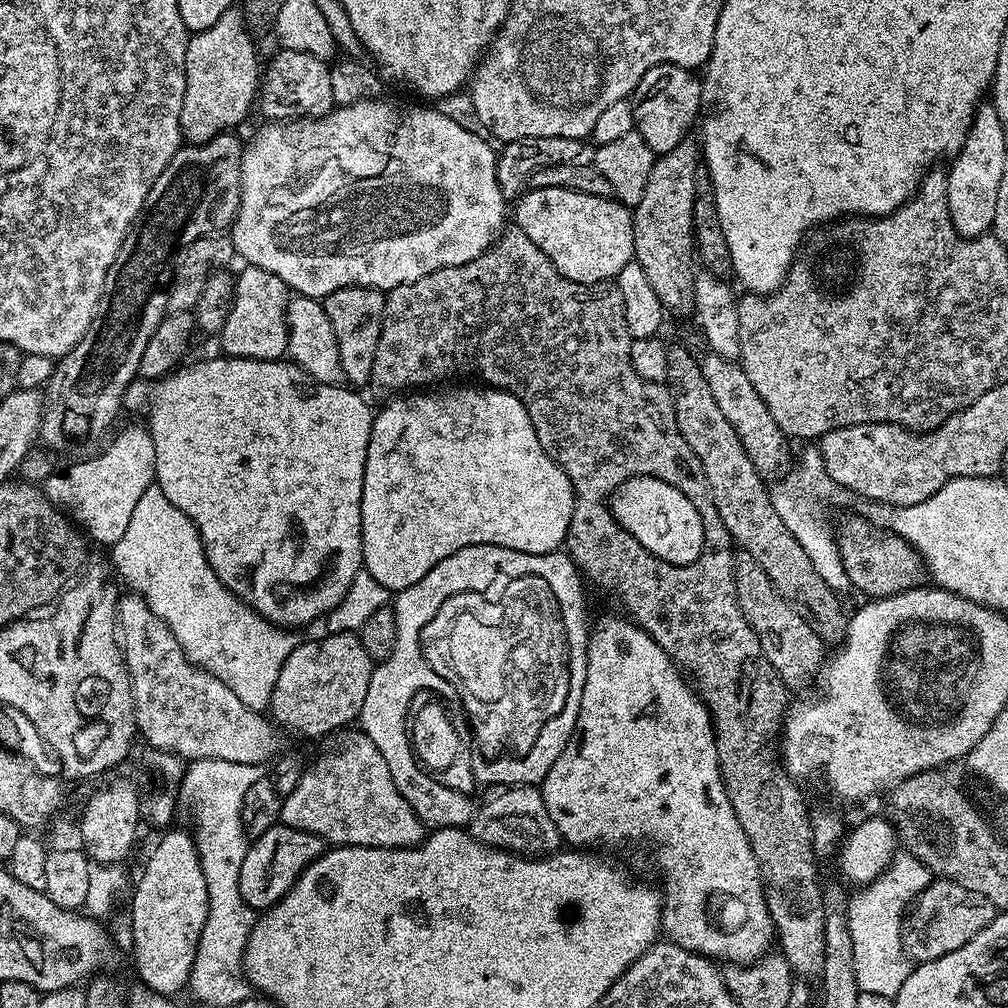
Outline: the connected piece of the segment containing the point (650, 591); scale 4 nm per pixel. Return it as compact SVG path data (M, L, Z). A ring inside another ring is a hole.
M508 226L478 258L458 266L439 268L414 282L399 284L387 289L384 298L382 334L378 338L378 350L374 350L374 368L370 384L371 387L381 388L384 392L392 392L388 394L400 394L405 390L415 389L417 386L432 386L437 382L447 381L444 380L447 376L461 372L464 376L477 376L480 379L477 381L483 382L485 385L514 394L514 398L518 398L518 402L522 402L522 406L526 406L526 414L530 414L530 422L534 422L534 434L538 434L538 442L542 442L542 450L546 450L550 459L570 478L572 488L576 491L574 514L570 518L570 526L568 533L564 536L563 547L570 559L575 562L576 567L579 568L581 576L587 578L591 583L593 580L596 584L601 583L606 588L613 588L614 591L620 592L620 600L630 612L628 614L631 619L639 624L645 632L649 632L658 644L668 652L668 657L674 661L676 667L687 673L694 681L696 691L700 693L701 700L704 701L704 705L712 714L712 729L716 735L720 773L724 779L730 802L734 806L734 814L738 818L742 830L748 836L750 846L754 850L754 858L760 863L760 879L764 882L764 901L768 907L768 913L772 916L772 926L775 939L778 941L779 951L788 959L792 971L797 977L812 976L812 978L816 978L819 977L824 965L824 951L826 950L826 942L824 941L825 889L820 888L820 876L816 873L818 857L816 851L812 849L810 808L804 805L804 800L800 797L800 788L796 785L799 783L789 776L788 769L784 767L781 757L778 755L778 737L781 735L784 726L784 713L787 712L790 703L790 690L784 685L784 679L776 673L774 666L770 666L770 662L766 662L766 654L762 654L762 646L758 646L758 638L754 634L754 630L750 630L750 626L738 606L734 541L731 534L727 532L726 526L723 525L718 510L710 498L706 474L702 474L702 462L698 462L694 450L690 450L690 446L686 446L686 438L682 438L682 434L678 430L678 418L674 418L674 398L670 394L667 383L659 380L643 380L638 374L638 370L634 370L630 358L632 341L630 330L626 330L626 310L622 310L622 294L618 294L618 286L614 282L583 284L566 278L553 266L550 258L546 258L546 254L542 254L542 250L538 250L538 246L534 246L534 242L530 242L530 238L526 238L526 234L520 228ZM635 476L653 476L662 482L670 482L670 486L682 490L682 494L686 494L686 498L690 498L690 502L694 502L698 514L702 514L702 526L704 527L704 549L694 563L686 564L684 567L676 567L662 558L650 554L650 550L646 550L646 546L642 546L642 542L638 542L638 538L631 536L612 517L609 505L606 503L606 497Z

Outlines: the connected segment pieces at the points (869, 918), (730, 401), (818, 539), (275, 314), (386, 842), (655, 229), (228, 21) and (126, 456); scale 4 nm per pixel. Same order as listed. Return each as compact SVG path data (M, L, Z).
M900 850L879 877L864 884L858 890L860 892L851 897L848 925L854 945L855 980L861 992L895 998L898 990L902 990L902 982L906 982L910 971L902 942L904 917L912 901L922 890L926 890L926 886L932 883L933 879L930 869L918 858Z
M707 350L701 352L698 361L702 378L706 378L706 386L710 390L710 395L714 397L714 403L722 410L726 422L734 426L746 454L750 454L750 462L754 462L760 475L765 478L783 473L784 463L788 460L789 441L778 426L778 422L774 422L770 410L766 410L762 398L758 398L758 392L751 385L750 378L746 378L746 370L742 370L736 360L722 358L722 354L714 354Z
M812 446L812 448L806 449L801 454L796 469L792 473L790 472L780 478L785 478L785 480L777 479L775 481L777 484L773 483L771 485L770 491L774 510L778 512L787 530L790 530L790 534L798 540L803 550L806 550L806 555L813 562L814 569L817 570L819 577L835 592L843 593L843 588L847 589L849 587L848 575L842 566L842 558L836 545L833 525L828 525L828 518L824 515L823 510L823 498L834 492L834 485L824 469L819 447Z
M251 266L241 267L232 289L232 305L226 322L220 328L219 351L225 356L279 360L288 351L288 302L290 289L278 274Z
M348 730L332 752L324 752L313 764L309 763L300 776L298 786L288 796L283 797L280 805L280 823L297 828L299 832L309 832L320 836L332 846L366 846L367 848L415 848L426 836L424 821L416 817L416 812L402 798L394 778L390 778L390 766L382 758L378 746L359 730Z
M689 138L678 142L674 150L664 156L657 156L654 166L650 170L650 178L646 178L646 190L642 193L642 202L634 206L632 225L634 226L634 250L632 255L635 263L642 266L646 278L654 294L664 303L669 313L677 312L684 316L693 311L696 299L694 298L694 245L692 242L692 211L696 201L696 174L702 166L702 152L697 141Z
M233 6L210 26L210 30L189 35L186 46L186 94L182 98L182 118L180 119L180 135L189 144L205 144L218 134L236 127L254 108L260 90L262 75L261 61L256 61L256 44L252 41L250 29L244 22L243 11Z
M147 427L124 428L97 456L63 468L43 481L42 487L48 500L89 537L92 535L98 543L111 546L122 538L138 498L142 498L142 493L155 481L154 438Z

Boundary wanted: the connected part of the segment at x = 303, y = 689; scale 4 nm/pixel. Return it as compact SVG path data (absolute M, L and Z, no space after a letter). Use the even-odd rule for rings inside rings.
M351 631L324 634L321 640L297 643L278 674L278 682L274 682L268 703L271 719L281 729L289 728L300 736L322 736L334 728L344 730L355 725L362 702L366 702L373 667L366 646Z

